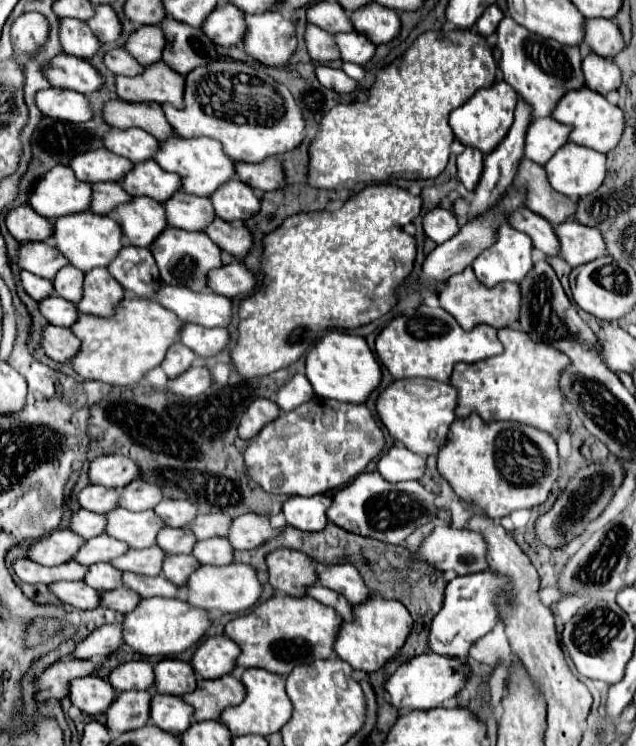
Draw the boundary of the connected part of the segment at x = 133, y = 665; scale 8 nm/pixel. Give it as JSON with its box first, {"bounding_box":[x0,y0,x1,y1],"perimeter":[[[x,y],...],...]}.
{"bounding_box":[108,661,154,691],"perimeter":[[[128,661],[128,663],[118,665],[110,673],[108,681],[116,691],[150,689],[154,681],[154,669],[150,661]]]}

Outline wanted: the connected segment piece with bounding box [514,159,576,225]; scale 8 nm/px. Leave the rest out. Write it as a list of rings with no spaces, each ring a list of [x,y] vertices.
[[[522,159],[518,167],[518,175],[514,179],[514,189],[524,189],[524,205],[548,219],[552,225],[564,223],[564,219],[572,219],[576,211],[576,203],[562,193],[556,193],[546,179],[544,167],[532,163],[530,159]]]

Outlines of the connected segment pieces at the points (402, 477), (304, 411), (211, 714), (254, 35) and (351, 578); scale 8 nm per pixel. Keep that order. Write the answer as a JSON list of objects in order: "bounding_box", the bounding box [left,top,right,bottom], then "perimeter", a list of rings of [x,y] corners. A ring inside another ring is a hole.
[{"bounding_box":[376,443,424,483],"perimeter":[[[396,443],[376,461],[376,471],[388,483],[420,479],[420,475],[424,473],[424,457],[418,453],[412,453],[402,443],[400,445]]]},{"bounding_box":[244,397,384,495],"perimeter":[[[314,397],[300,405],[294,411],[280,411],[280,417],[266,423],[264,429],[250,439],[244,451],[244,463],[248,469],[248,477],[256,481],[264,491],[276,495],[318,495],[332,489],[340,489],[348,485],[358,473],[366,469],[366,465],[380,455],[384,447],[384,435],[372,413],[364,405],[342,403],[332,399]]]},{"bounding_box":[182,675,244,721],"perimeter":[[[224,675],[212,681],[198,681],[198,687],[182,699],[194,707],[194,721],[218,719],[226,707],[244,699],[244,685],[232,675]]]},{"bounding_box":[244,11,296,65],"perimeter":[[[280,11],[246,15],[244,51],[264,65],[284,65],[296,49],[294,25]]]},{"bounding_box":[318,563,370,605],"perimeter":[[[348,563],[346,565],[322,565],[318,569],[318,585],[324,585],[344,595],[350,605],[360,605],[370,595],[356,567]]]}]

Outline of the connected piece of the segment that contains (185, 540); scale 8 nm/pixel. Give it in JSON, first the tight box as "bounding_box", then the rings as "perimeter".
{"bounding_box":[156,527,196,555],"perimeter":[[[164,527],[164,529],[160,529],[160,533],[156,537],[156,545],[164,553],[172,553],[172,555],[190,553],[194,543],[196,543],[196,537],[192,537],[192,533],[188,533],[186,527],[182,527],[182,529]]]}

